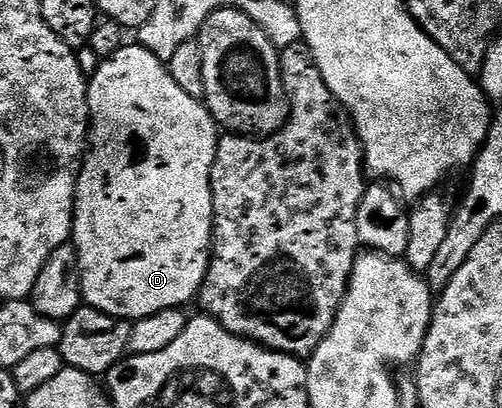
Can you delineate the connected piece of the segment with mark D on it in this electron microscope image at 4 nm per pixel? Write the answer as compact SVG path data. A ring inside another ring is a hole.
M123 45L115 55L101 60L98 71L88 79L88 102L90 104L90 121L88 124L88 150L84 156L84 162L81 164L78 173L78 192L74 194L74 229L72 232L72 242L74 248L78 251L78 267L82 271L82 298L85 306L95 307L100 313L108 313L117 319L125 319L127 321L137 321L155 315L161 311L173 311L175 309L185 308L189 299L193 300L198 292L202 290L202 282L206 279L206 274L210 268L210 256L212 254L212 244L214 242L214 206L212 205L212 185L210 178L212 177L212 165L216 161L216 149L218 148L218 140L220 138L220 128L214 122L214 118L210 115L210 110L206 108L205 102L200 99L188 97L188 93L184 93L184 89L180 89L180 85L176 85L176 81L172 81L170 76L170 68L163 60L157 59L148 48L141 45Z

